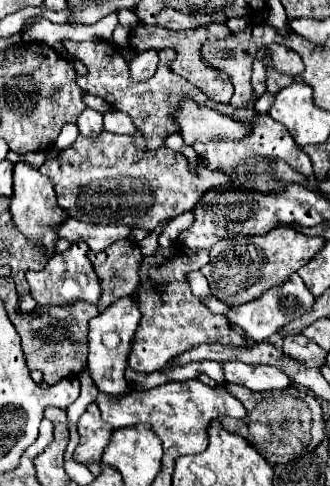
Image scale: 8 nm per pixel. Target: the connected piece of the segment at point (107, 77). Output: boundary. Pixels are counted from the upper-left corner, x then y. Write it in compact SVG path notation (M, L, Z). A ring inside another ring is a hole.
M65 39L63 41L67 51L71 55L75 55L79 61L83 61L83 65L87 67L87 75L79 75L77 77L77 85L85 91L91 91L93 95L99 95L103 97L113 109L119 109L123 113L127 113L133 123L137 125L137 129L145 135L145 147L147 149L157 149L163 145L165 137L171 135L171 133L177 133L177 125L171 121L171 109L173 105L181 99L181 93L179 89L183 89L183 93L187 93L193 101L197 101L199 105L205 105L205 107L211 107L219 113L227 113L235 119L251 119L253 117L253 109L251 109L251 101L255 99L249 99L249 105L247 107L233 107L231 103L217 103L213 99L209 99L207 95L203 95L201 89L195 89L187 79L179 77L169 65L173 63L175 59L175 49L163 49L161 51L161 59L159 59L159 67L155 71L155 75L147 81L141 81L141 83L133 83L131 81L131 69L129 69L129 63L125 61L121 49L115 45L115 43L109 43L109 41L85 41L85 43L75 43L75 41L69 41Z

